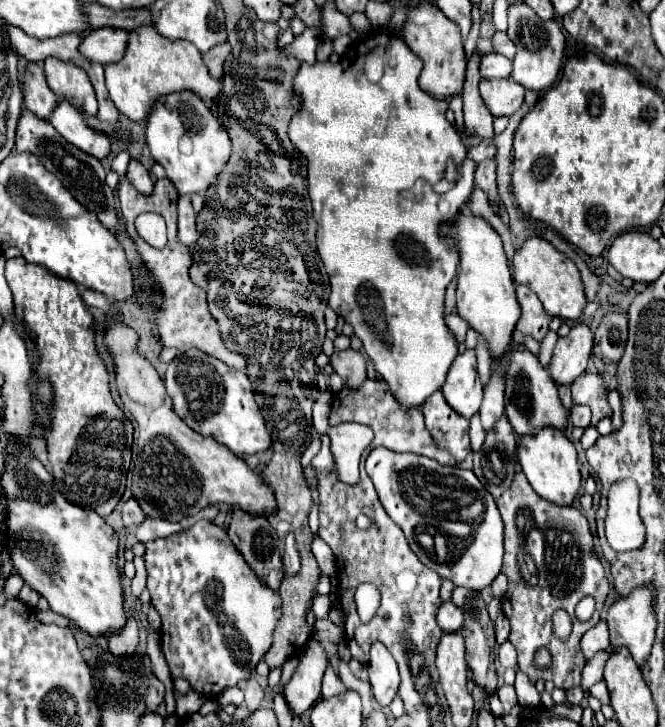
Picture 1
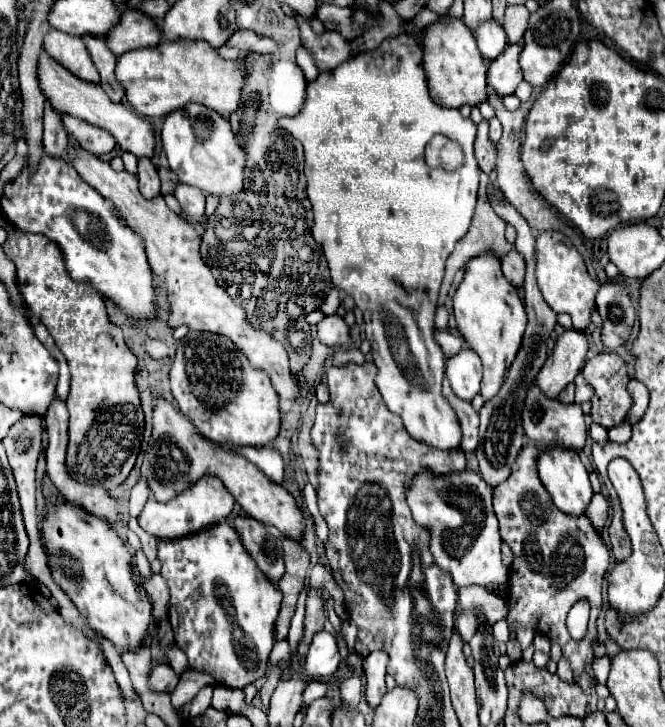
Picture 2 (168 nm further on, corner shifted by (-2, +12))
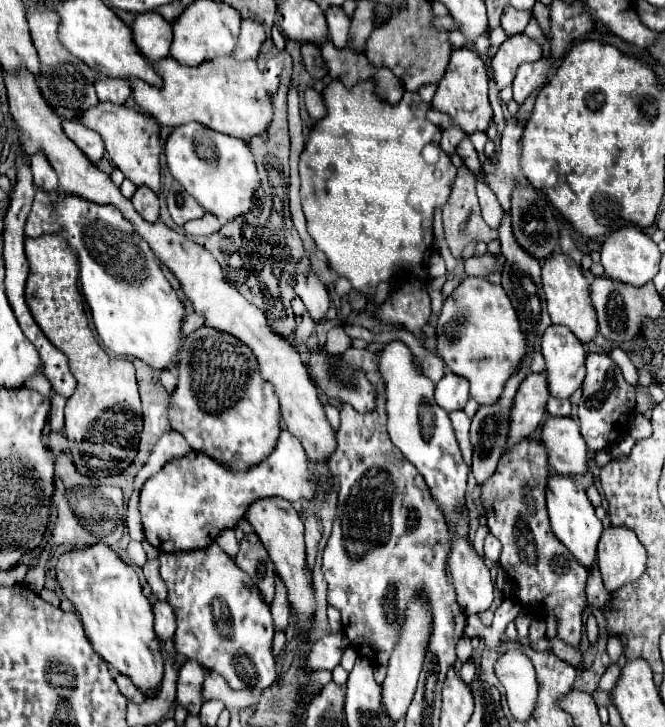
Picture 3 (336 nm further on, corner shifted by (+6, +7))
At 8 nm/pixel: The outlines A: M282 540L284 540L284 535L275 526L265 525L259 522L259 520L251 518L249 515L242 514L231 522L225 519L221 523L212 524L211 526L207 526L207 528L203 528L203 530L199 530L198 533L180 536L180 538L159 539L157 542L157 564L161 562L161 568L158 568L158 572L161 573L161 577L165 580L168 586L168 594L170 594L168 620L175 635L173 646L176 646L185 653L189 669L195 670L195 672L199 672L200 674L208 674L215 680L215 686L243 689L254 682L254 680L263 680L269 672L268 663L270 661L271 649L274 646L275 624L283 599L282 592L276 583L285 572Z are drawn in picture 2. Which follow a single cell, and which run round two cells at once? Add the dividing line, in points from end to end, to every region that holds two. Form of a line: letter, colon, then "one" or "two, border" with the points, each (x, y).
A: two, border (231, 522), (232, 528), (239, 537), (245, 551), (258, 569), (269, 579), (275, 581)

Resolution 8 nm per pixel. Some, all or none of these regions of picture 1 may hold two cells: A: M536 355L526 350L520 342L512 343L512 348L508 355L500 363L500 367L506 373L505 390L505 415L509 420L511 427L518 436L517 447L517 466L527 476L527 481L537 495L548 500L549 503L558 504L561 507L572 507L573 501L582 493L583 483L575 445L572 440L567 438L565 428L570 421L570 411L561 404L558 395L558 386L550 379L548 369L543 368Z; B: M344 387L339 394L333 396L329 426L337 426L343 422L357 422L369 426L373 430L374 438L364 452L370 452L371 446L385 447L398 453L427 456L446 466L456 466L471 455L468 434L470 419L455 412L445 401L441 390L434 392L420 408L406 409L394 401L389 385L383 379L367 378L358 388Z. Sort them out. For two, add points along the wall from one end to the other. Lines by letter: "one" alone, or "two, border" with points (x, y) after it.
A: two, border (563, 432), (548, 426), (541, 428), (534, 435), (519, 438)
B: two, border (420, 408), (423, 421), (432, 440), (439, 447), (448, 451), (459, 462)

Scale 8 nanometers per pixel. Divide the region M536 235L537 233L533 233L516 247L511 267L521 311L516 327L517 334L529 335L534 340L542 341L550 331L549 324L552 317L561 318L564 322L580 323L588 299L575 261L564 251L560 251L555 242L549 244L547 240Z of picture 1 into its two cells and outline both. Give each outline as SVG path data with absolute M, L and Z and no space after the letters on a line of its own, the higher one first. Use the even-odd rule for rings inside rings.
M533 233L516 247L511 265L513 280L516 284L529 286L537 294L543 309L549 313L549 316L561 318L564 322L580 323L588 299L579 269L571 257L558 249L555 242L549 244L547 240L536 235L537 233Z
M516 284L516 297L521 311L516 327L517 334L529 335L534 340L542 341L550 331L552 317L545 312L537 294L529 286Z

